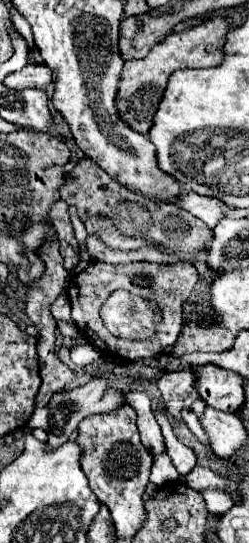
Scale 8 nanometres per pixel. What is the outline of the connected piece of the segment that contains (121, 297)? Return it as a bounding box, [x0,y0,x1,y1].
[100,289,162,339]

